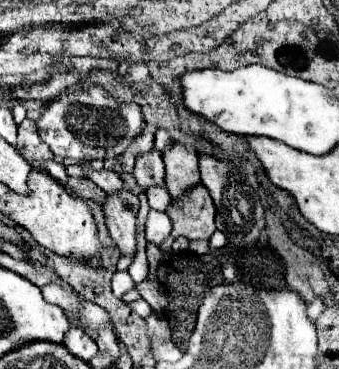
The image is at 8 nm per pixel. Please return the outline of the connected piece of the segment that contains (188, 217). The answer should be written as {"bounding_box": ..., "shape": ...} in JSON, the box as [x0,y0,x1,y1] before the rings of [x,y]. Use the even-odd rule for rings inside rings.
{"bounding_box":[167,184,215,240],"shape":[[[203,184],[195,186],[195,190],[187,190],[183,198],[173,200],[167,208],[167,216],[173,222],[173,236],[209,240],[215,232],[215,206]]]}

